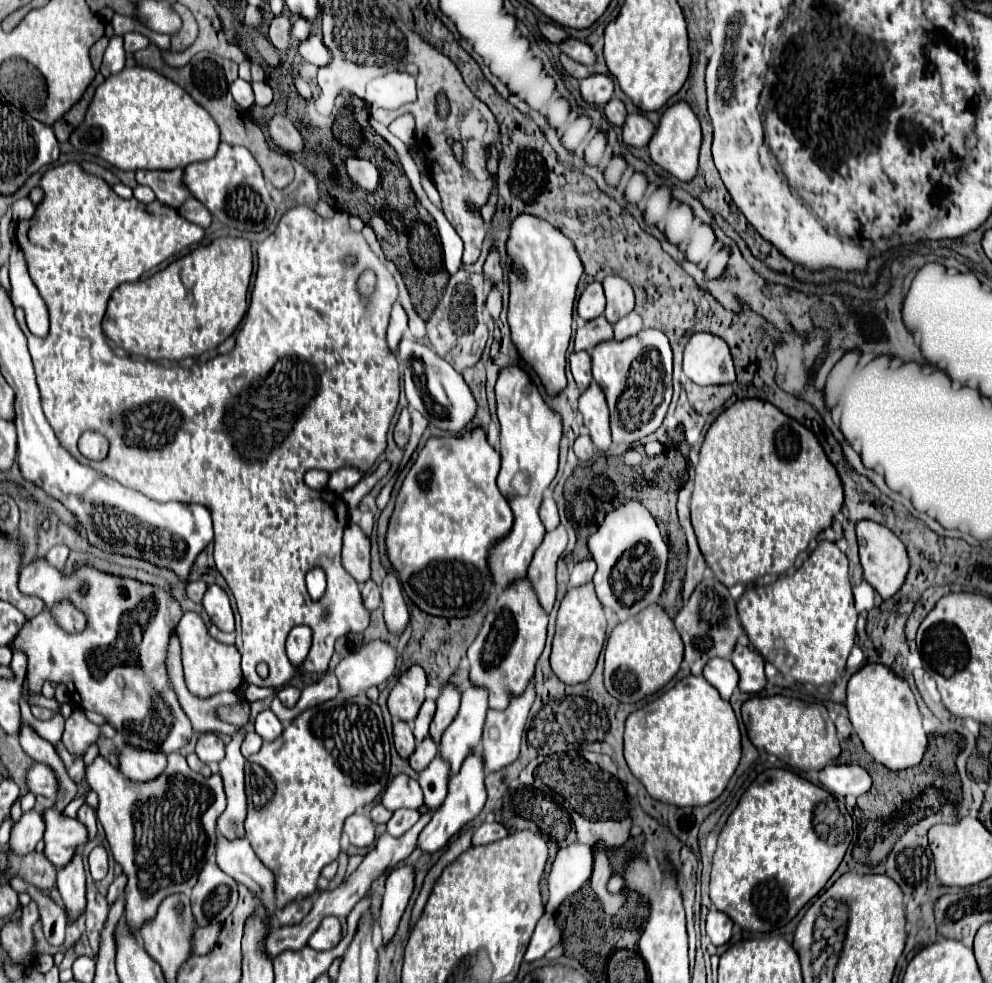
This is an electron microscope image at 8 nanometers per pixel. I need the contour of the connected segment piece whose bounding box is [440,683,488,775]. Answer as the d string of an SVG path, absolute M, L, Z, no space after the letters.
M468 683L462 689L462 701L456 719L448 725L440 741L440 753L450 761L450 775L458 773L462 761L482 741L484 719L488 711L488 689Z

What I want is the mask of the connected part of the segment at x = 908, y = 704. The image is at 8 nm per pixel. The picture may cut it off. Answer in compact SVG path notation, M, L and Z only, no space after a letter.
M866 663L848 681L848 715L864 749L892 771L914 767L922 761L928 741L922 729L922 713L918 711L910 685L890 667Z

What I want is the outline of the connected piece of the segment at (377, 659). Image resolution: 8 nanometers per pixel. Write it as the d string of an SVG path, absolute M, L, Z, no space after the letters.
M368 641L356 653L344 657L336 667L340 695L358 695L372 685L384 683L396 669L396 647L390 641Z

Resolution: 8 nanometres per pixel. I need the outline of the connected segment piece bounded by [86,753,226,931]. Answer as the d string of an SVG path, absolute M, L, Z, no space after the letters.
M170 753L166 771L148 783L126 779L102 757L96 757L86 769L86 779L100 799L98 819L106 831L114 861L128 877L124 891L126 925L138 931L154 917L162 899L190 891L202 865L216 853L216 819L226 809L222 777L220 773L202 777L188 767L184 755Z

